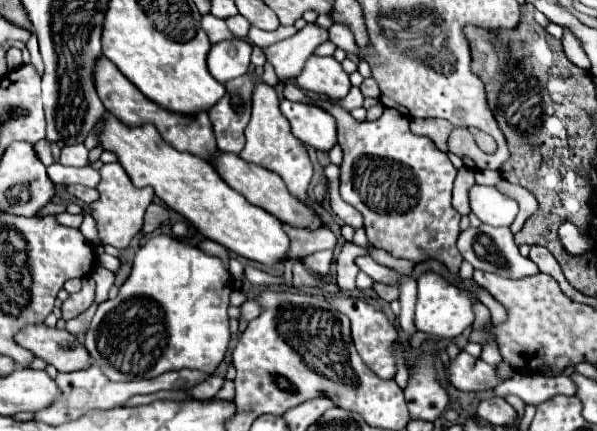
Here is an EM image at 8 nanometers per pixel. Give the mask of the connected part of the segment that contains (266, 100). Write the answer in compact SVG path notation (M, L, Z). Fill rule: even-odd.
M257 67L253 73L249 73L253 79L253 95L251 95L251 121L245 127L245 147L239 153L241 159L245 159L247 163L255 163L261 165L269 171L275 171L281 175L281 179L285 181L287 189L291 191L291 195L295 195L297 199L307 203L307 185L311 181L313 175L313 167L307 155L307 149L301 141L297 141L295 135L291 135L289 131L289 121L283 117L283 113L279 111L279 97L275 93L275 89L267 83L261 83L261 75L263 69Z

